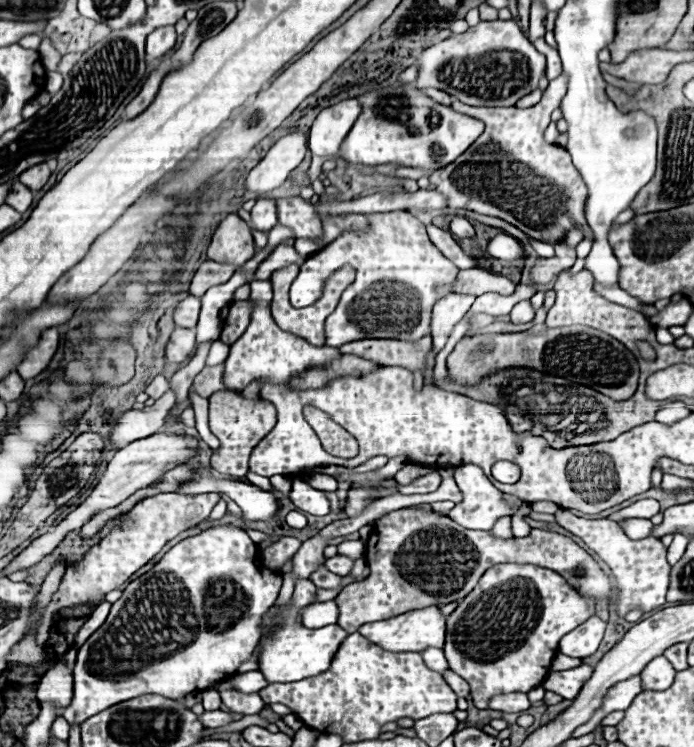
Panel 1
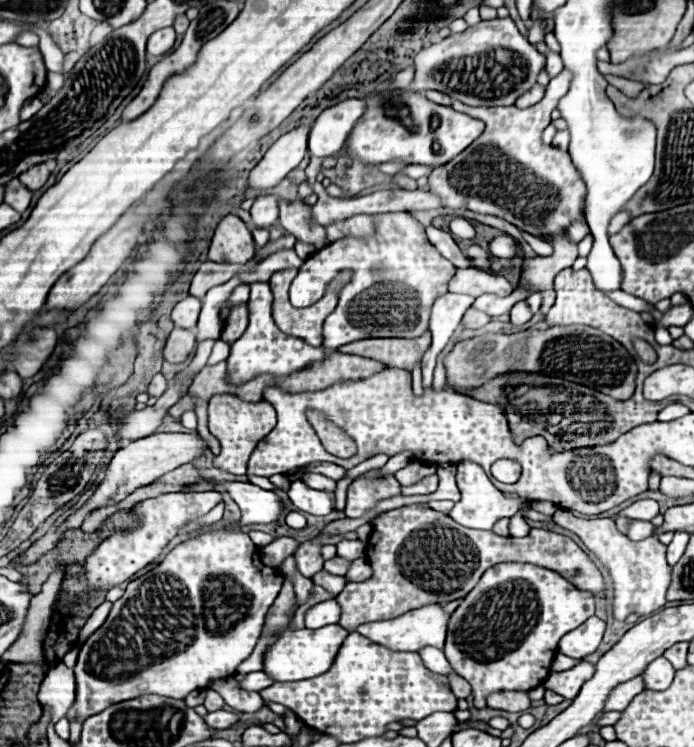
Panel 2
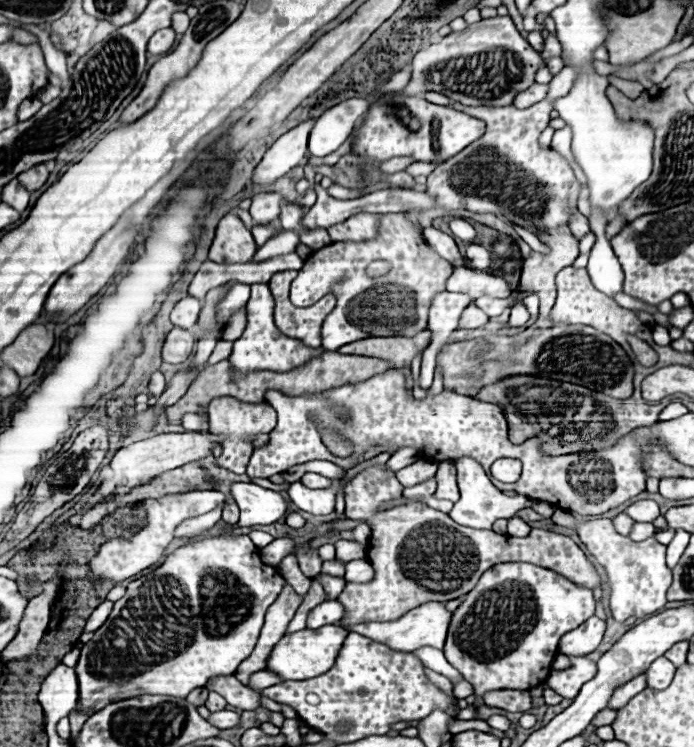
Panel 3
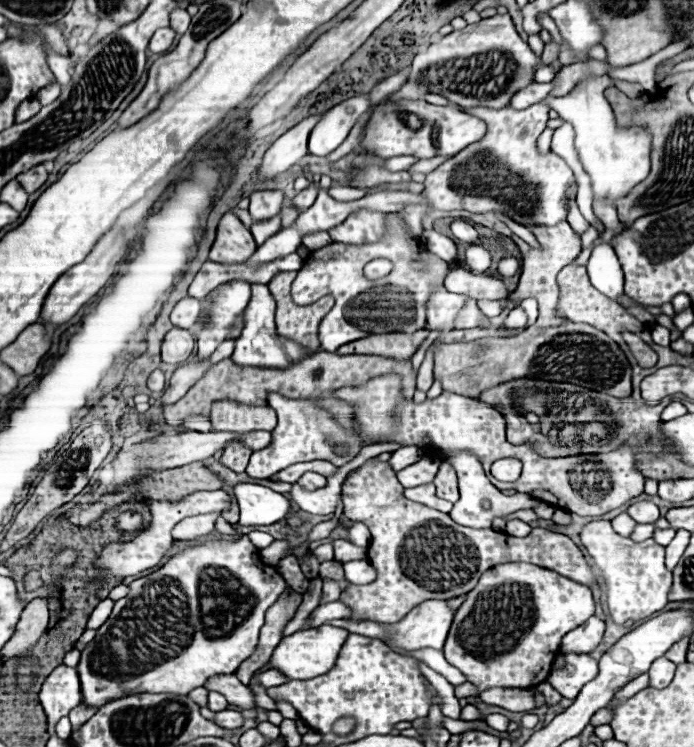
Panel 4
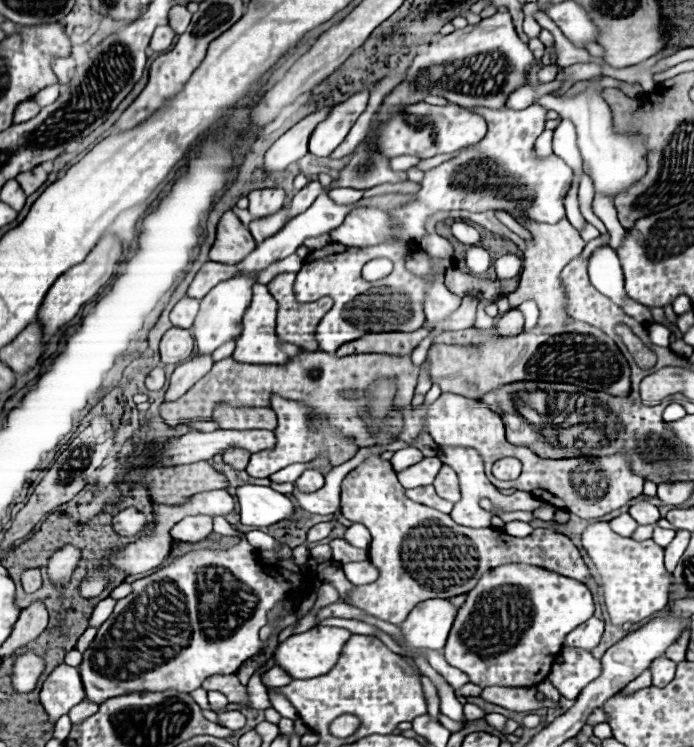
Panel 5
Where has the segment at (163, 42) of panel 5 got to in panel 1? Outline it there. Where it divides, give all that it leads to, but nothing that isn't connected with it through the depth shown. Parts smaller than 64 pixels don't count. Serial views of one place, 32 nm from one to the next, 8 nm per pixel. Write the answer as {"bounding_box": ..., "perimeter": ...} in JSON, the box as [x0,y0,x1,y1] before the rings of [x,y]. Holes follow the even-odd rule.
{"bounding_box":[146,26,176,58],"perimeter":[[[162,26],[150,32],[146,38],[146,58],[162,58],[168,50],[172,50],[176,44],[176,30],[174,26]]]}

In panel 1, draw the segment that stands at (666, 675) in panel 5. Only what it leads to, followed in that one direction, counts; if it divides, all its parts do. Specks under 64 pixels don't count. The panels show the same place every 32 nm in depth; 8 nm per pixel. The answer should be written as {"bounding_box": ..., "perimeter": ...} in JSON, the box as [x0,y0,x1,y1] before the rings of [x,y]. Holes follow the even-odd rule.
{"bounding_box":[640,656,676,692],"perimeter":[[[658,656],[640,672],[642,688],[652,692],[662,692],[670,688],[670,684],[674,682],[674,674],[676,670],[672,668],[672,664],[664,656]]]}

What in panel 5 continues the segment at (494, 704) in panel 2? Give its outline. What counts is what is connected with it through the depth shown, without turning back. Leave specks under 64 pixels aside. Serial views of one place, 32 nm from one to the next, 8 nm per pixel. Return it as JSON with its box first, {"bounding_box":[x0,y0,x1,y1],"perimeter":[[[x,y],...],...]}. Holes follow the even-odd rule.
{"bounding_box":[482,686,558,712],"perimeter":[[[490,686],[482,690],[482,700],[508,708],[512,712],[530,712],[542,707],[554,708],[558,707],[558,702],[548,699],[543,701],[536,700],[536,686],[528,686],[528,688],[510,688],[510,686]]]}

